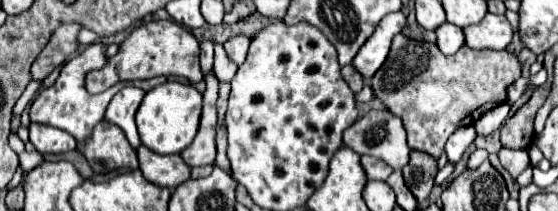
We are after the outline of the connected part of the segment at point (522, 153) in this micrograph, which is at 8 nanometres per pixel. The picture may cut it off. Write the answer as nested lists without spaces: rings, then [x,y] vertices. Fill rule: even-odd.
[[[501,148],[499,160],[501,160],[503,168],[513,178],[517,178],[521,172],[530,166],[530,158],[526,150],[507,150],[507,148]]]

